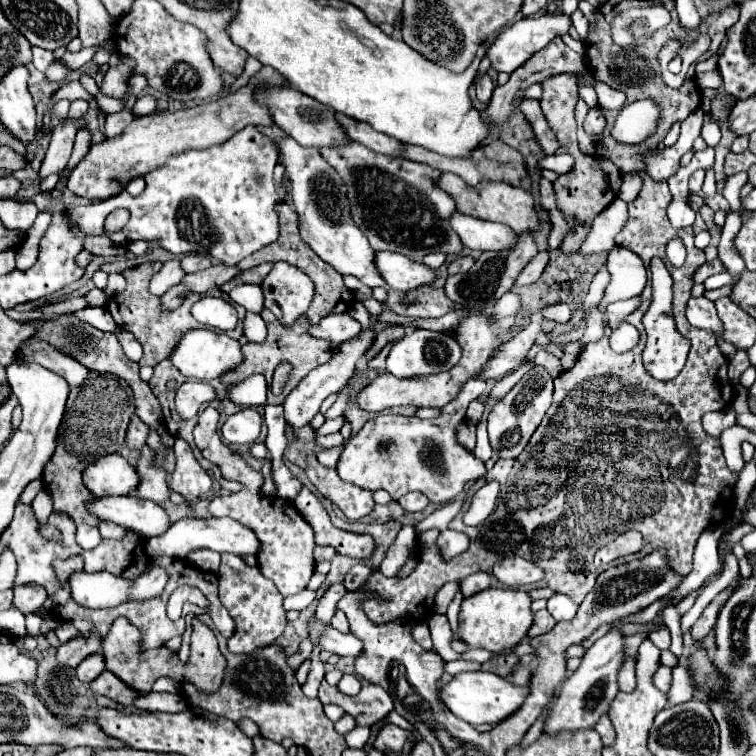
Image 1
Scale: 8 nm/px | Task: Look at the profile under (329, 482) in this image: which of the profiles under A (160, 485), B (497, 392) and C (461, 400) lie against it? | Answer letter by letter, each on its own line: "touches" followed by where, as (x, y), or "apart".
A: apart
B: apart
C: touches (350, 483)

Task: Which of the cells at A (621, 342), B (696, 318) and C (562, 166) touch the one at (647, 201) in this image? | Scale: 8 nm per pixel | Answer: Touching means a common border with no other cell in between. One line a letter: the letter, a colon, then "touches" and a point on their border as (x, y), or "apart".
A: touches (632, 347)
B: touches (686, 315)
C: apart

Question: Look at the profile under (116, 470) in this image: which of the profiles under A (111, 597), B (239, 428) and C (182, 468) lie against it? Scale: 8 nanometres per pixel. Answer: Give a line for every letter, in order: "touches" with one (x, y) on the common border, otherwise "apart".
A: apart
B: apart
C: apart

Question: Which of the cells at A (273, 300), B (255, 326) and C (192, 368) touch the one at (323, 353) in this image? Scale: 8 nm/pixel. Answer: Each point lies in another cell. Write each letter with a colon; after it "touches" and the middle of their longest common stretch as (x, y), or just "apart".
A: touches (278, 318)
B: touches (266, 333)
C: touches (231, 368)

